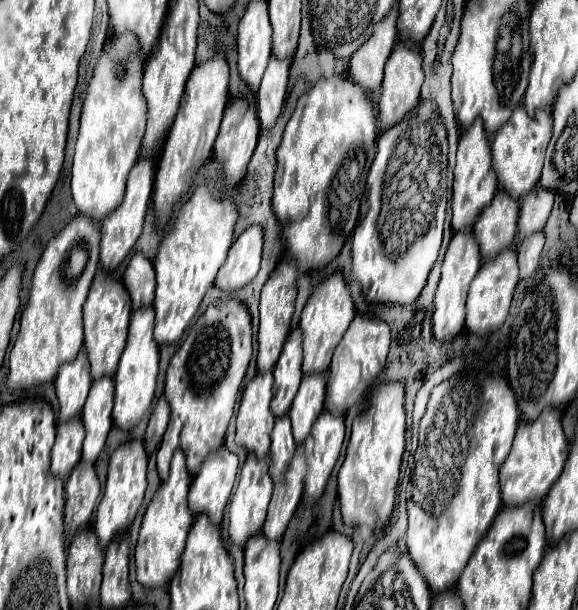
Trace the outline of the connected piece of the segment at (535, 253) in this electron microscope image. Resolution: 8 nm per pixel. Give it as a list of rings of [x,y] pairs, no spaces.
[[[534,234],[524,242],[524,246],[518,246],[518,264],[520,264],[520,280],[528,280],[540,266],[544,248],[544,234]]]

